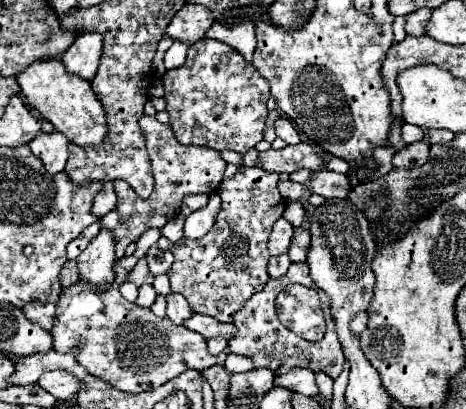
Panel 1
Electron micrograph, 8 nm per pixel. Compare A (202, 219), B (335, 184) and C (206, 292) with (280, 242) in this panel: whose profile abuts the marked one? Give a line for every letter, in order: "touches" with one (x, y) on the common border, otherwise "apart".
A: apart
B: apart
C: touches (269, 236)

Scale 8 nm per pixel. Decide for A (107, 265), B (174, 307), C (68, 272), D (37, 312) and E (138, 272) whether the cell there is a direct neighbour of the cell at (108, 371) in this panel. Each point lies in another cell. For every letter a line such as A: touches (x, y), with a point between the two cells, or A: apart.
A: touches (108, 287)
B: touches (173, 322)
C: touches (71, 285)
D: touches (55, 317)
E: touches (130, 269)

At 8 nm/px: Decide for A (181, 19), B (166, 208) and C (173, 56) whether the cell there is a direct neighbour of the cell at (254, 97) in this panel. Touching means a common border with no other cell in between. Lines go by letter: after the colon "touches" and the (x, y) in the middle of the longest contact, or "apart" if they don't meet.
A: touches (196, 41)
B: touches (190, 144)
C: touches (182, 63)

